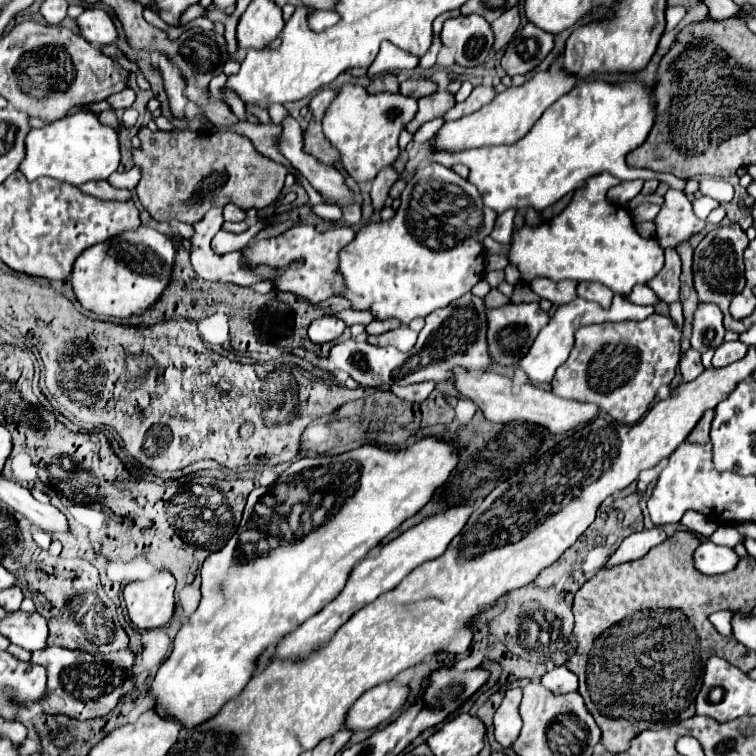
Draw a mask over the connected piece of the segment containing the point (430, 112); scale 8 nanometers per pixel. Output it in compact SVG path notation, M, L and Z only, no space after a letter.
M436 91L436 93L432 93L432 95L428 95L428 97L418 99L418 113L416 113L416 117L406 125L406 131L408 131L408 133L414 133L422 123L444 115L448 109L452 109L454 103L456 103L456 101L454 101L454 95L448 93L448 91Z

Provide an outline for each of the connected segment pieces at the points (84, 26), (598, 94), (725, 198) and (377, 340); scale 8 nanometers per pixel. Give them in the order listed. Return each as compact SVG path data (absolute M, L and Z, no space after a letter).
M86 7L82 15L76 17L80 35L94 47L108 45L116 41L116 27L112 17L98 7Z
M602 79L594 81L580 81L568 95L560 97L528 131L524 139L520 139L514 145L498 145L498 147L478 147L478 149L464 149L460 153L446 153L440 149L434 149L430 153L430 161L442 163L444 167L462 163L470 169L468 181L472 181L482 199L484 205L494 209L496 213L502 213L506 209L526 209L534 207L536 211L542 211L544 207L554 205L558 199L562 199L566 193L574 191L576 187L582 187L584 181L592 175L598 175L602 171L612 173L620 181L626 179L642 179L644 181L656 179L659 182L666 182L671 188L680 191L684 190L686 181L677 178L671 173L658 173L649 169L634 169L626 165L626 153L640 147L652 125L654 125L654 87L648 87L642 81L624 81L624 83L608 83Z
M702 179L700 181L700 193L706 195L706 197L712 197L716 199L718 203L728 203L732 201L732 195L734 195L734 189L730 183L722 181L722 179Z
M398 327L380 335L370 335L368 343L378 345L378 347L386 347L392 345L396 349L412 349L416 343L416 333L410 327Z

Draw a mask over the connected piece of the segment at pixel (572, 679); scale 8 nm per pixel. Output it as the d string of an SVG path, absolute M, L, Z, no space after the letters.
M554 667L542 677L542 685L556 695L564 695L578 689L578 677L568 667Z

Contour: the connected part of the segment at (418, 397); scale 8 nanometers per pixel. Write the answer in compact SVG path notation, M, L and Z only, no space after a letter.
M428 381L428 383L416 383L416 385L408 385L408 387L400 387L400 385L392 385L392 393L404 401L410 403L420 403L424 399L428 399L428 395L432 393L432 389L436 387L436 383Z

